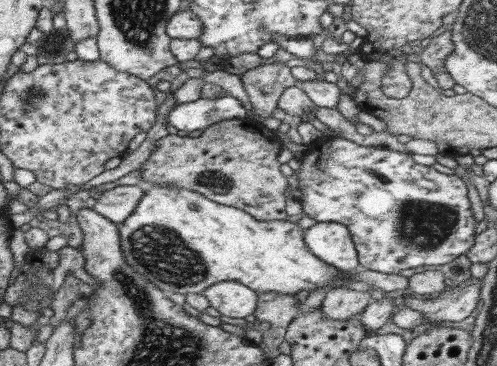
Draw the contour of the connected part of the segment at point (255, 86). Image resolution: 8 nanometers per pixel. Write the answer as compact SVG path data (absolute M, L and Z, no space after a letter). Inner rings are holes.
M272 63L272 65L260 65L259 67L254 67L242 73L240 75L242 80L242 85L250 96L250 103L252 104L252 111L255 111L260 118L257 122L262 123L264 118L275 117L277 102L279 98L283 95L284 90L289 89L290 87L295 87L298 85L299 81L296 77L292 76L291 68L284 63Z

